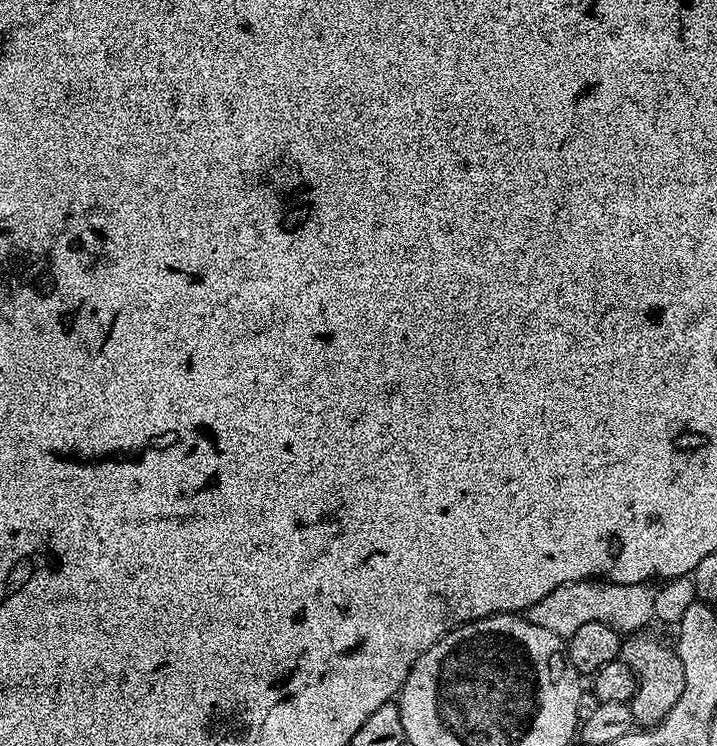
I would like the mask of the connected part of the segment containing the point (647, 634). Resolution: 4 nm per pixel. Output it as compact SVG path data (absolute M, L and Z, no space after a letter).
M641 630L623 637L619 659L623 660L626 666L630 666L630 670L636 679L636 693L632 695L630 701L632 706L632 719L641 729L647 730L653 728L655 724L662 722L662 718L666 718L666 714L670 714L670 710L674 710L674 706L678 703L678 698L682 698L682 690L686 682L682 658L669 641L667 644L662 637L655 636L652 630Z

